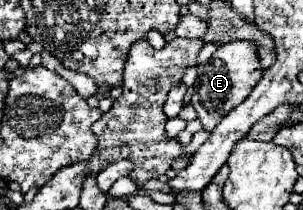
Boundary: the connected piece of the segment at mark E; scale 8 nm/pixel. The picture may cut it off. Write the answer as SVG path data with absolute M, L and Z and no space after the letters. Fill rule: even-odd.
M232 40L228 44L222 44L208 62L198 64L198 76L194 82L194 94L192 94L192 106L198 112L198 120L202 122L202 130L214 130L214 126L228 114L232 108L236 108L248 94L252 92L252 86L262 78L262 66L258 58L258 46L250 40Z

